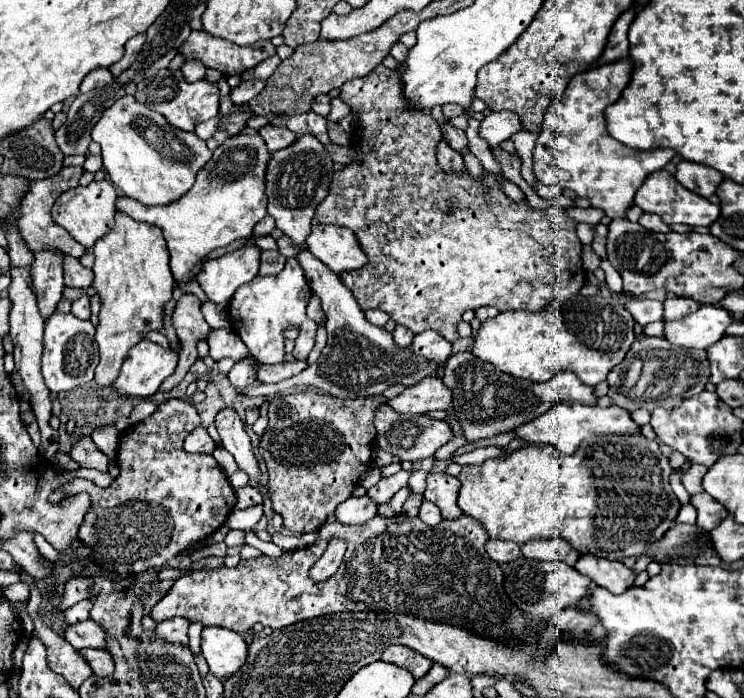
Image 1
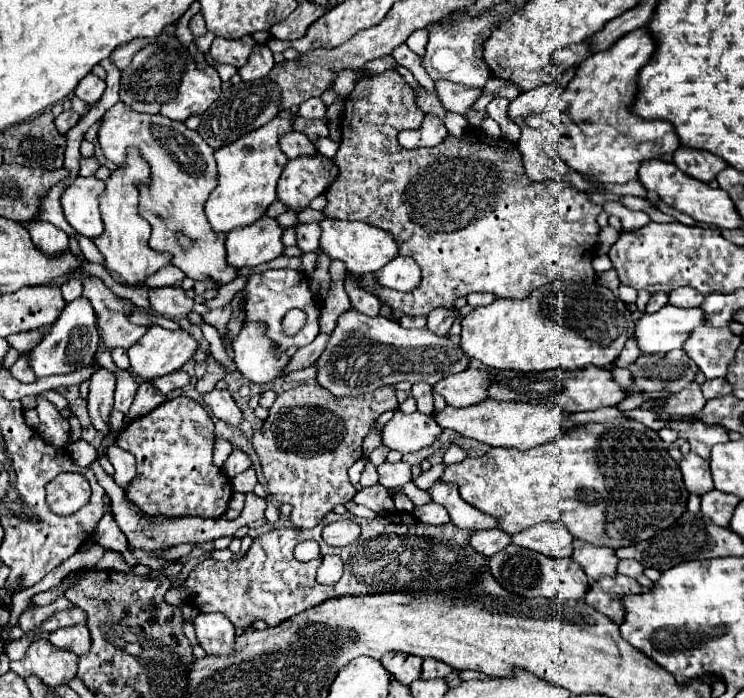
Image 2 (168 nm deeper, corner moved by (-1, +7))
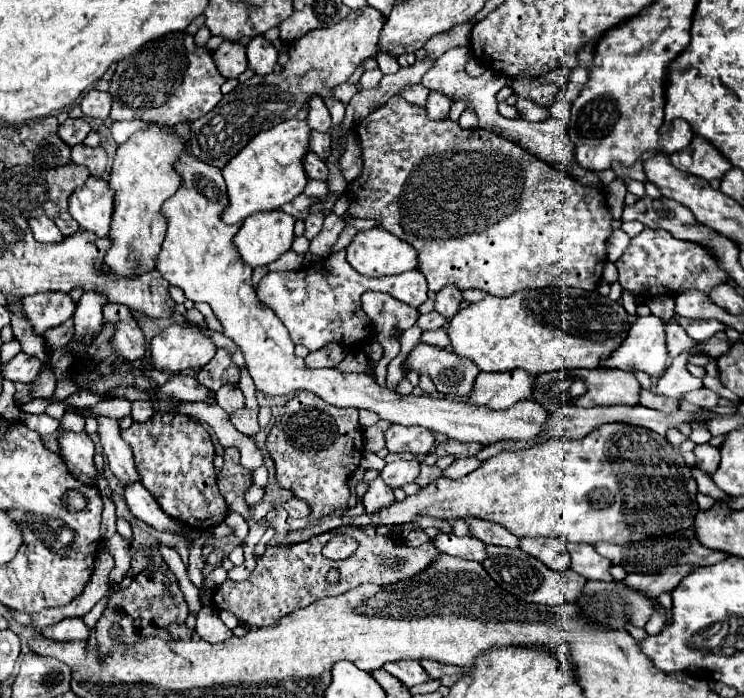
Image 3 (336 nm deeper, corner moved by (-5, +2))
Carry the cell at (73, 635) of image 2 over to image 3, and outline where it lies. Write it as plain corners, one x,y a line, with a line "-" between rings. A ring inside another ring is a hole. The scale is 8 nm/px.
79,617
61,619
59,623
55,623
51,627
43,627
41,633
49,639
55,639
55,641
77,641
77,639
89,637
89,629
83,623
83,619
79,619

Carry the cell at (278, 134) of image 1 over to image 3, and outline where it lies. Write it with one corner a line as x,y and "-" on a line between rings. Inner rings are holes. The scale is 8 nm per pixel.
309,153
307,159
305,159
305,171
311,179
327,179
327,165
315,155
315,153

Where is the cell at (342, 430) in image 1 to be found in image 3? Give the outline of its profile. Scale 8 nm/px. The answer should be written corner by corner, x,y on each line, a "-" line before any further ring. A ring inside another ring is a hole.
301,391
279,409
267,437
267,449
277,467
277,483
311,505
311,521
347,507
351,497
347,481
363,455
363,431
355,409
331,407
323,399
317,399
317,395

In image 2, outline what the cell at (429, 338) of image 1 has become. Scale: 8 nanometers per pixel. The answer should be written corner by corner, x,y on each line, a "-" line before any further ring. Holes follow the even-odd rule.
439,308
439,310
433,310
429,316
427,316
427,330
431,330
433,334
439,334
439,336
449,336
449,328
455,320
457,312
455,310
445,310
445,308

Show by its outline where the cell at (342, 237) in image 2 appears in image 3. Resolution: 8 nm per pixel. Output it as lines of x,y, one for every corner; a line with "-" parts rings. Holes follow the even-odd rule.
375,227
369,231
359,231
353,237
353,241
347,247
347,261
357,273
365,277
385,277
385,275
399,275
417,269
417,251
407,241
401,241
389,231

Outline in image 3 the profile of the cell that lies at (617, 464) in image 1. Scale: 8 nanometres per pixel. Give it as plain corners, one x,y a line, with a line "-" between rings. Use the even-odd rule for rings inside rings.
613,423
603,425
595,431
591,431
583,441
563,441
563,439
551,439
547,443
529,447
529,449
517,449
517,451
501,451
495,457
481,463
479,469
473,473
461,477
461,479
445,479
439,477
435,483
419,489
415,495
405,497
401,503
393,503
389,507
379,509
375,515
363,513
359,517
327,517
315,523
309,523
303,529
289,531
285,541
281,545
295,545
301,541
307,541
315,535
337,531
341,527
379,527
379,525
401,525
411,523
417,517
437,517
437,519
467,519
477,517
485,521
493,521
503,525
507,531
523,537
559,537
563,541
585,541
585,543
597,543
597,541
609,541
609,543
631,543
639,541
643,537
655,537
655,535
671,535
675,531
687,529
693,525
695,513
697,513
697,483
691,475
689,465
683,461
681,453
671,447
671,443
643,427
627,425
627,423

